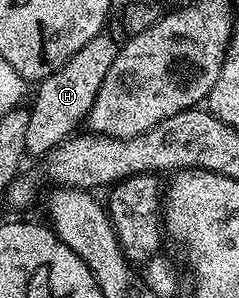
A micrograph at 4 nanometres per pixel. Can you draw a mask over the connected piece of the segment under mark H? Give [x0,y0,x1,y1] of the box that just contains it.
[26,34,119,157]

